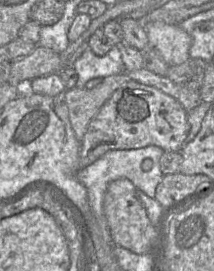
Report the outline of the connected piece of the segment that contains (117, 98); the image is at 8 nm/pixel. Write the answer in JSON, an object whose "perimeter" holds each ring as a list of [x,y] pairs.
{"perimeter":[[[129,79],[113,92],[90,121],[81,141],[79,170],[91,165],[110,150],[158,146],[164,152],[181,152],[190,130],[187,114],[175,98],[155,87]]]}

